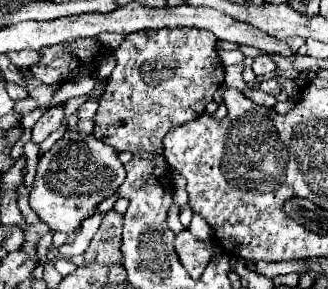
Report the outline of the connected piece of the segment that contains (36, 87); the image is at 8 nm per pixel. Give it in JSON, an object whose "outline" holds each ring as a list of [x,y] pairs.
{"outline":[[[20,68],[21,72],[24,73],[26,78],[28,79],[27,91],[30,94],[30,98],[34,98],[36,102],[38,102],[38,108],[42,108],[42,110],[46,110],[46,106],[52,102],[52,98],[54,98],[54,94],[58,92],[61,88],[60,84],[44,84],[39,79],[32,76],[31,72]]]}

